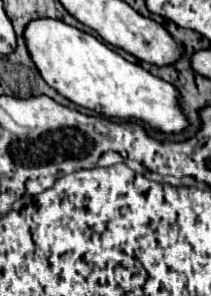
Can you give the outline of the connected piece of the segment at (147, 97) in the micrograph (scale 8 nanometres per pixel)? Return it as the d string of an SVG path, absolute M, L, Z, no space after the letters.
M35 19L27 25L25 39L41 77L75 105L105 117L141 119L151 129L167 135L187 129L189 121L181 109L179 89L151 75L141 65L123 59L97 37L59 19Z

